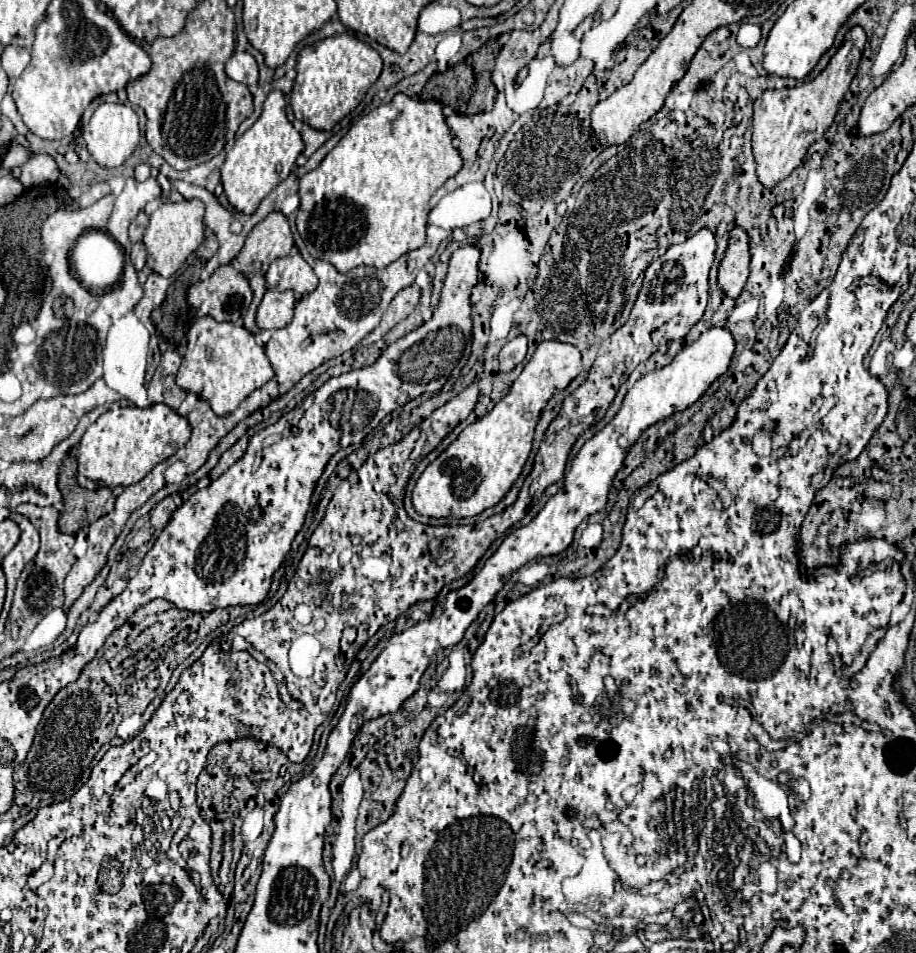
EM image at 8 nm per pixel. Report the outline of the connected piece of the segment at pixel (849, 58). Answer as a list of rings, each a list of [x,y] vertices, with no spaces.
[[[853,27],[843,45],[831,57],[829,65],[811,81],[797,85],[793,89],[773,89],[765,91],[753,103],[753,157],[757,163],[757,177],[765,187],[775,187],[779,181],[791,175],[795,167],[801,165],[811,143],[819,141],[823,133],[831,127],[835,113],[843,95],[849,89],[851,79],[855,77],[867,35],[863,27]]]

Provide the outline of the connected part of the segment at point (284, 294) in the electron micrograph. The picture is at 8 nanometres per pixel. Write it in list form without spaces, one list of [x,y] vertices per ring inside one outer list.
[[[269,289],[257,309],[257,325],[261,329],[281,329],[293,319],[293,291]]]

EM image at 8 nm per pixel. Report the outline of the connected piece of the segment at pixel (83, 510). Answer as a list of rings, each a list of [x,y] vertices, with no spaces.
[[[67,457],[59,467],[59,489],[63,493],[63,513],[59,517],[59,529],[63,533],[77,533],[91,525],[115,505],[113,489],[101,487],[97,491],[83,489],[75,477],[75,457]]]

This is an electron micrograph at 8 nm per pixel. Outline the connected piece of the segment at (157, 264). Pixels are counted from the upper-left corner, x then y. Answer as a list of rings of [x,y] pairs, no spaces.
[[[191,199],[191,201],[181,201],[181,203],[163,203],[159,209],[155,209],[149,217],[149,225],[145,229],[143,235],[143,243],[147,247],[147,265],[151,267],[151,271],[159,273],[161,277],[171,277],[185,261],[187,257],[203,243],[205,235],[205,223],[203,223],[203,215],[205,215],[205,205],[199,199]]]

